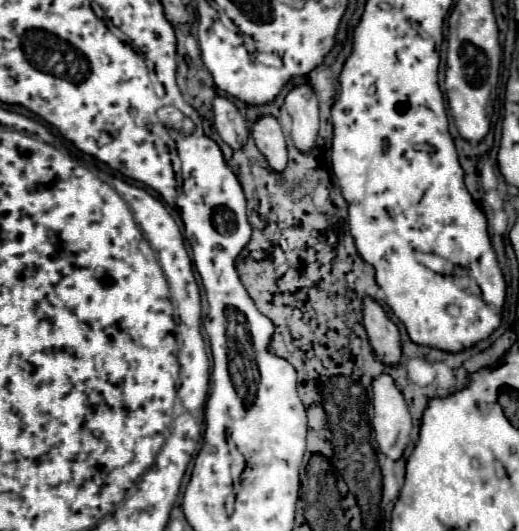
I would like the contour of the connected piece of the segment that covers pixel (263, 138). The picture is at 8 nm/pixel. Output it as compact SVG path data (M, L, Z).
M262 115L252 125L252 137L254 137L260 153L268 159L270 167L274 171L284 171L288 153L286 153L286 141L284 141L280 123L272 115Z

